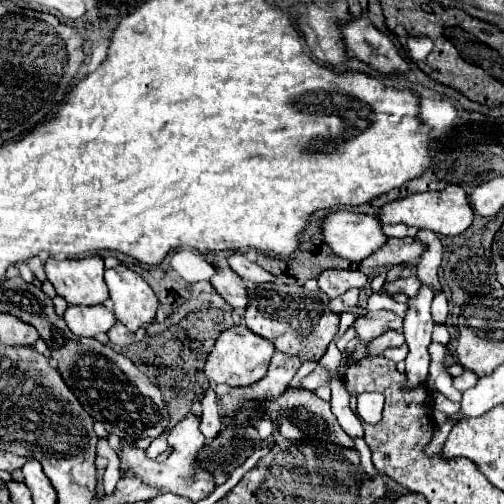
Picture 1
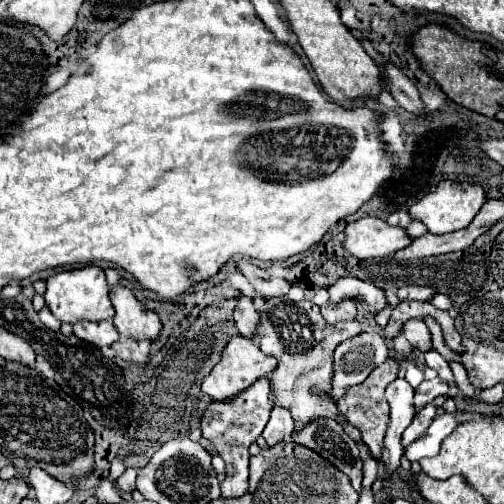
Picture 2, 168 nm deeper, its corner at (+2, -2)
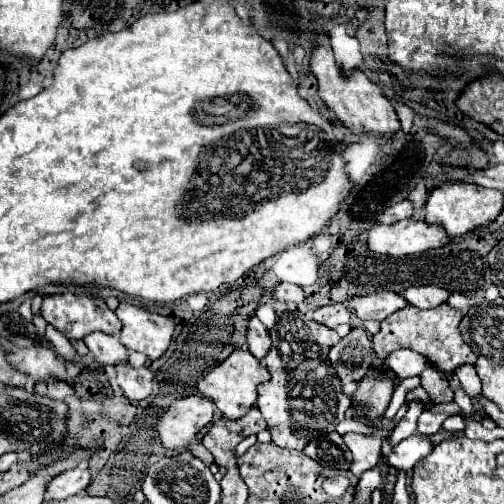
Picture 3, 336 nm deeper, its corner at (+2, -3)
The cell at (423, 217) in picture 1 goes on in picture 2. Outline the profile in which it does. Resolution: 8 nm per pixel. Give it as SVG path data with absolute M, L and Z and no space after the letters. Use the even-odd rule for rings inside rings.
M441 181L435 193L425 195L421 201L417 201L409 213L411 219L419 219L431 233L435 235L443 235L443 233L453 233L459 229L465 229L473 217L479 213L479 209L483 207L483 203L487 201L487 193L481 185L473 185L473 183L459 183L459 181Z

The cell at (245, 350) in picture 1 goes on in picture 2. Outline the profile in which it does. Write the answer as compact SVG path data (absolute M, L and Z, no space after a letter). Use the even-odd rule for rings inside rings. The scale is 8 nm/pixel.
M237 335L237 337L233 337L233 339L227 343L221 361L219 361L219 363L213 367L213 371L203 379L201 389L203 389L203 393L209 395L213 401L229 401L229 399L237 397L241 391L245 391L245 387L251 387L257 379L269 377L275 367L277 367L277 359L265 355L265 353L259 349L257 341Z

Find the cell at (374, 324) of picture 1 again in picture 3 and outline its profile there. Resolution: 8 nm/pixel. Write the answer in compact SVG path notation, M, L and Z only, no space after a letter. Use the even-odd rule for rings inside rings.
M287 310L283 314L279 314L277 324L271 330L271 340L273 340L271 350L263 358L263 364L271 372L271 380L257 388L257 392L259 392L257 406L263 414L263 418L267 420L271 438L277 446L303 450L305 444L309 440L313 440L313 436L317 436L317 432L333 432L337 428L337 424L341 424L347 418L347 410L351 408L351 400L341 392L341 382L335 376L335 372L329 364L329 358L327 358L329 348L333 344L337 344L341 340L341 336L333 328L327 328L327 326L307 318L299 310L293 310L293 312Z

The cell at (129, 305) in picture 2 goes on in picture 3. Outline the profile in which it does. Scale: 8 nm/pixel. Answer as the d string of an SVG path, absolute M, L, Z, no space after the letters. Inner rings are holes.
M127 302L119 304L115 314L123 322L119 334L123 346L143 352L151 360L167 350L173 336L173 320L169 316L159 316Z

